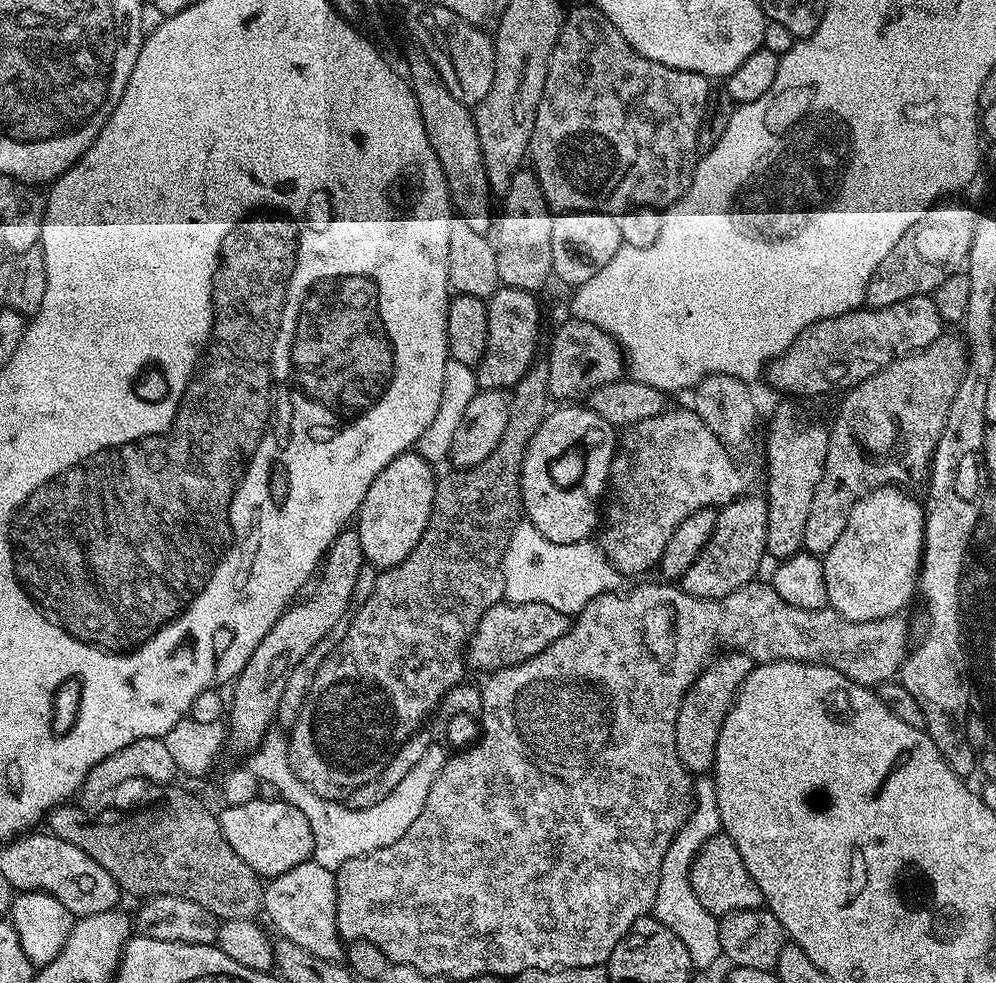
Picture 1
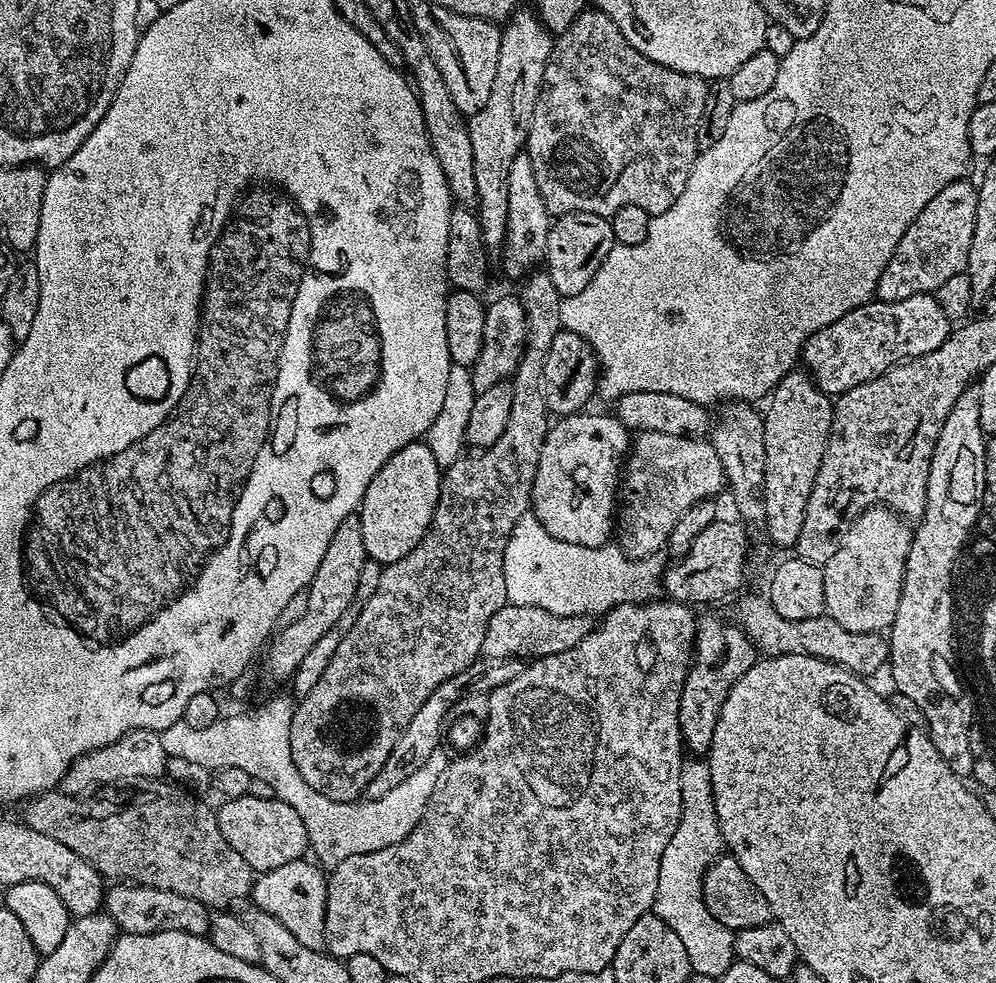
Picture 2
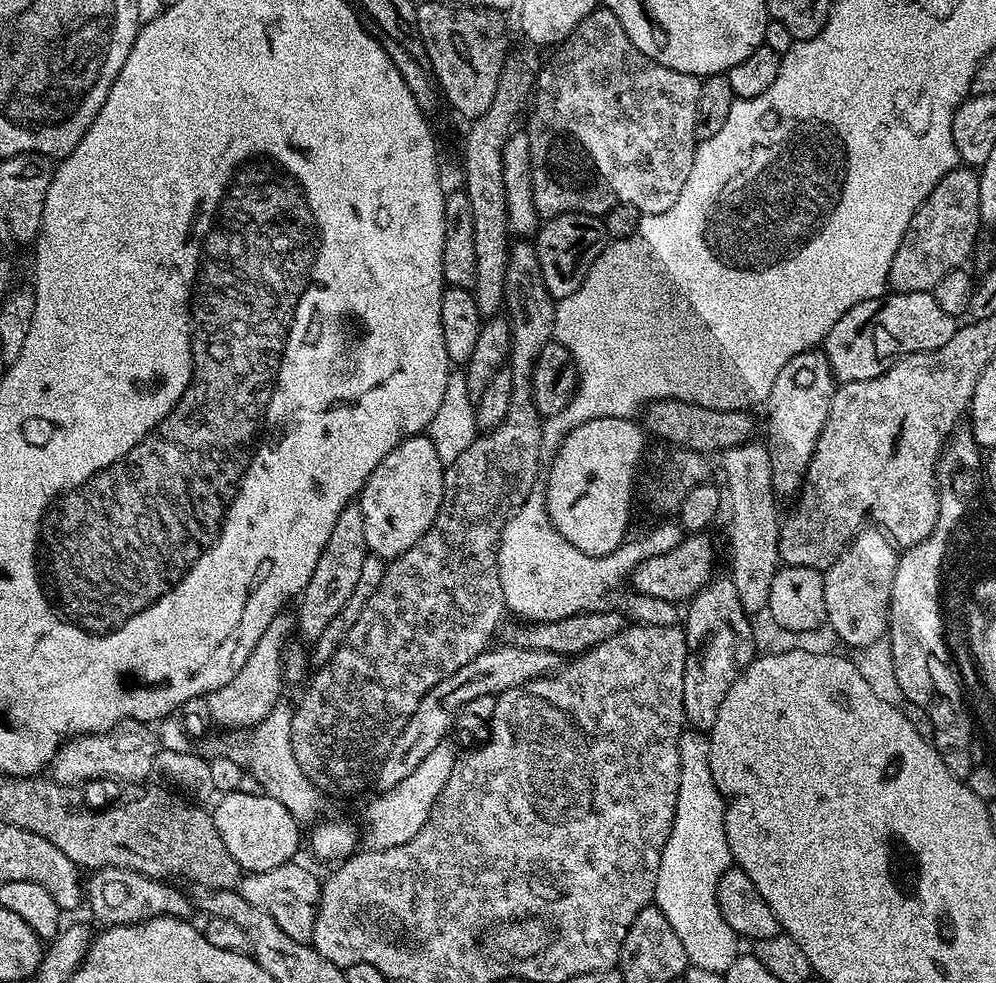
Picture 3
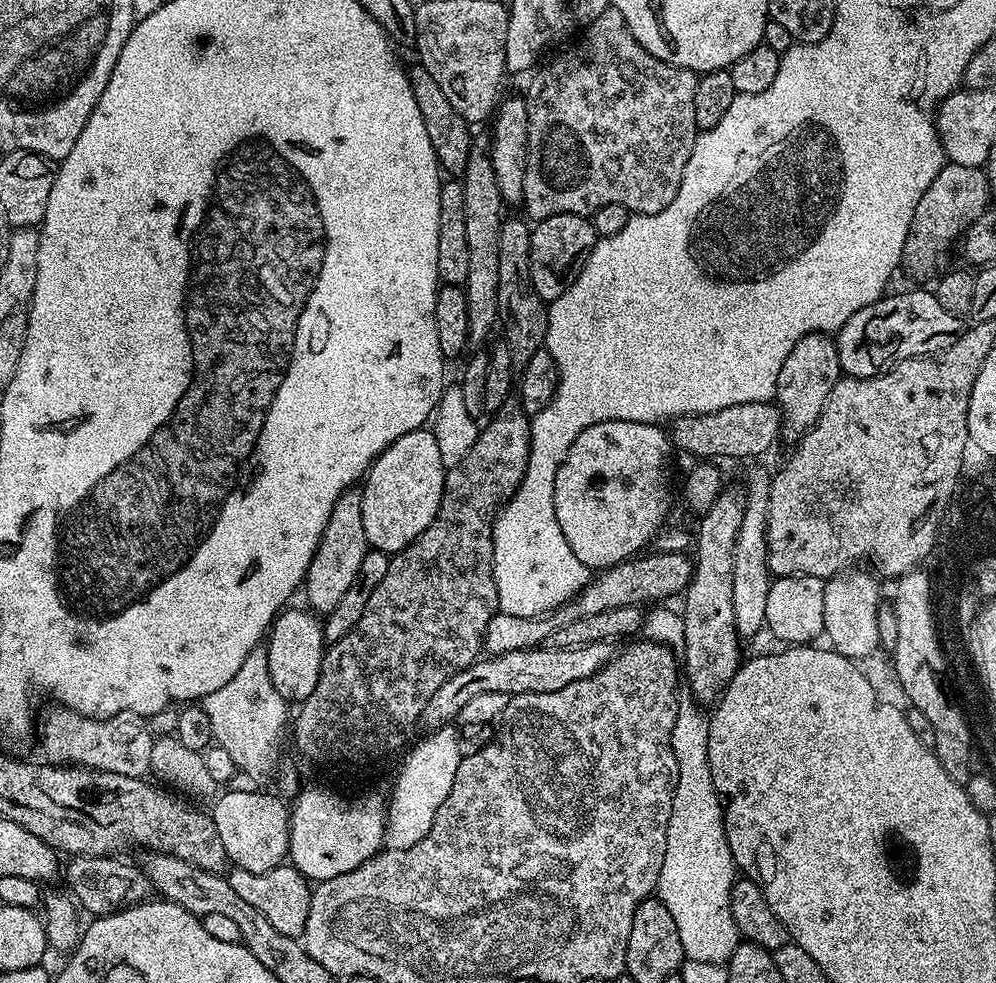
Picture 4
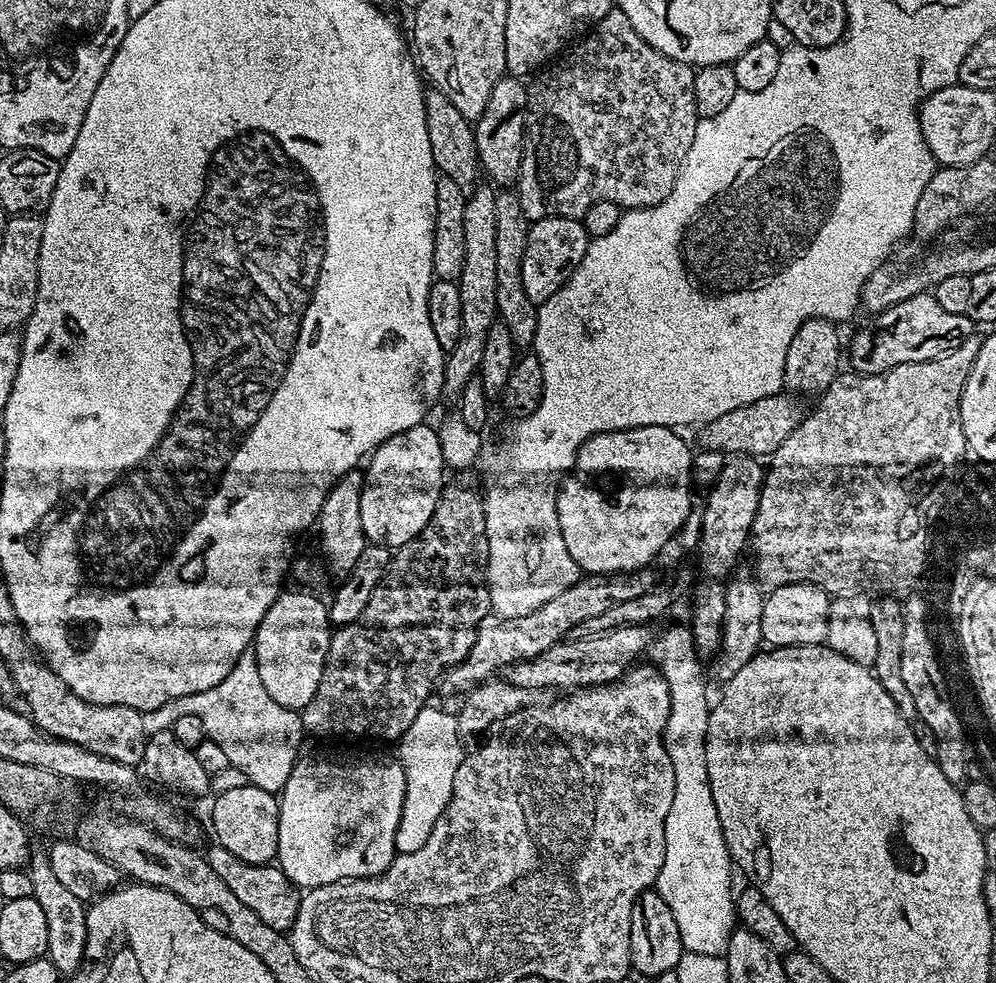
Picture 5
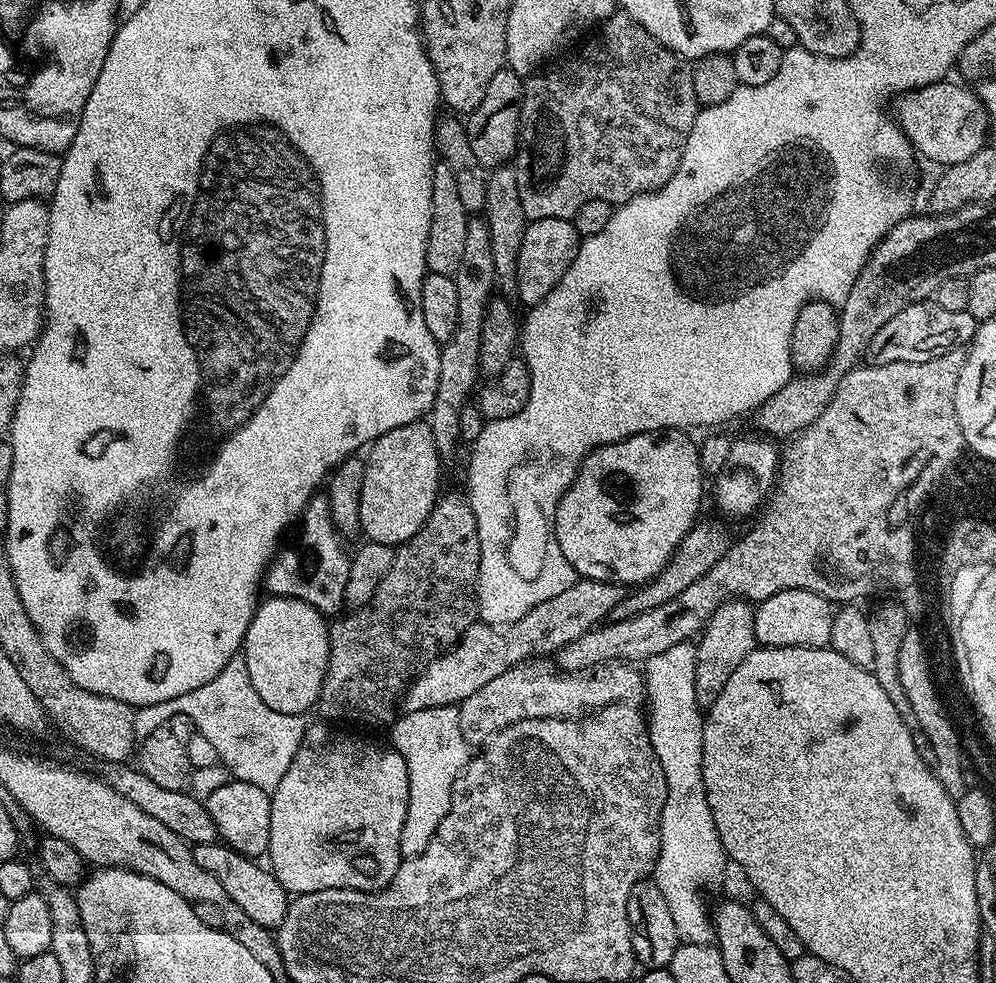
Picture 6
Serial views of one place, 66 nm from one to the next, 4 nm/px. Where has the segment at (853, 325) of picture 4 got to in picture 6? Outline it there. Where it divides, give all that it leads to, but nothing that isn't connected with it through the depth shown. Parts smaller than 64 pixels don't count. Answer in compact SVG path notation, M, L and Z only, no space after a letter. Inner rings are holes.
M931 302L911 304L906 306L906 310L894 314L894 318L890 318L874 338L870 338L866 360L868 364L930 362L930 358L938 358L971 344L977 327L977 320L968 311L942 310L942 306Z

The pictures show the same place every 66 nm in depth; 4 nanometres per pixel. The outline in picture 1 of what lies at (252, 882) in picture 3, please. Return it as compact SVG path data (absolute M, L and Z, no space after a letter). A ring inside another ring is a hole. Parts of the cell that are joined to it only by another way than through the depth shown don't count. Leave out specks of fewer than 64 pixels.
M313 859L286 870L286 874L271 877L264 884L263 915L277 928L285 940L310 950L314 958L343 961L346 944L341 940L336 925L336 874L320 866Z

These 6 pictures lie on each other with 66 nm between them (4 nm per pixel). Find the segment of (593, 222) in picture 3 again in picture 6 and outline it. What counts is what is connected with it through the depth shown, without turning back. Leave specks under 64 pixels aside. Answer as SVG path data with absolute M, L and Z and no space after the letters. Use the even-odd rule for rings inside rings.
M542 218L533 220L525 227L522 238L522 246L518 250L518 262L516 263L516 290L515 295L520 296L524 306L531 306L542 302L558 282L562 282L562 274L570 270L570 262L580 249L581 237L571 220L562 218Z

